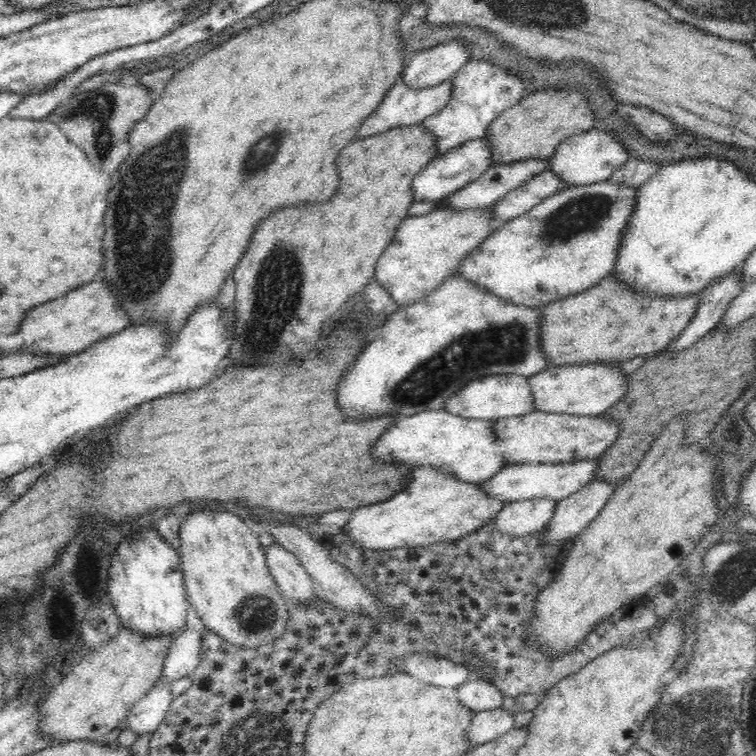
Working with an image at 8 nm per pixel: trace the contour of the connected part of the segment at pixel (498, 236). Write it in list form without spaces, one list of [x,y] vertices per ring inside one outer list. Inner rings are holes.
[[[609,180],[563,188],[534,206],[530,212],[503,222],[481,245],[470,251],[453,272],[453,277],[463,278],[506,302],[530,308],[588,290],[612,274],[618,262],[621,234],[634,212],[636,198],[637,188],[620,186]]]

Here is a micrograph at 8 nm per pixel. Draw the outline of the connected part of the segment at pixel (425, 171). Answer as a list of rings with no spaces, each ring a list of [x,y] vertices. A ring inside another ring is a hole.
[[[484,136],[450,149],[446,154],[434,157],[412,179],[411,191],[414,193],[414,199],[419,202],[434,202],[446,198],[459,188],[464,188],[492,166],[491,154],[491,142]]]

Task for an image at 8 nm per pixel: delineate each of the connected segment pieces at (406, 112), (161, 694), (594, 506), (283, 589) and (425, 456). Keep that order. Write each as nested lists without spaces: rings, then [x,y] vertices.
[[[398,79],[394,86],[384,95],[377,109],[366,117],[366,120],[358,127],[356,138],[368,138],[374,134],[382,134],[386,130],[392,130],[396,126],[414,126],[421,124],[426,118],[438,114],[438,111],[446,106],[451,97],[451,80],[446,80],[438,86],[430,88],[408,88],[403,80]]]
[[[162,677],[158,678],[152,690],[132,706],[123,725],[136,735],[136,739],[146,732],[153,733],[162,724],[165,713],[171,708],[174,700],[171,683]]]
[[[601,478],[590,481],[584,488],[560,499],[552,518],[541,530],[543,544],[572,542],[588,526],[606,504],[619,484],[611,484]]]
[[[276,542],[266,547],[265,551],[270,574],[273,576],[281,595],[285,599],[289,598],[296,604],[310,604],[317,596],[316,589],[314,589],[311,574],[305,571],[296,555]]]
[[[428,410],[396,419],[396,422],[378,438],[371,456],[386,464],[405,464],[408,468],[438,468],[442,473],[452,472],[452,477],[469,482],[480,483],[504,470],[505,460],[499,454],[492,430],[492,420],[462,418],[457,414]]]

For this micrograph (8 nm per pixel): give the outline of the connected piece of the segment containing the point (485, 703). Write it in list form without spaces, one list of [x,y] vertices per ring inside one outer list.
[[[471,678],[456,689],[458,701],[468,709],[478,713],[502,707],[504,693],[486,680]]]

